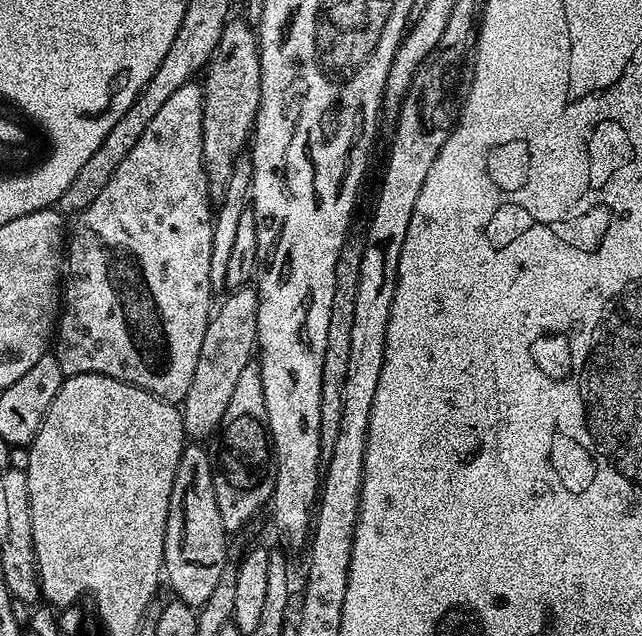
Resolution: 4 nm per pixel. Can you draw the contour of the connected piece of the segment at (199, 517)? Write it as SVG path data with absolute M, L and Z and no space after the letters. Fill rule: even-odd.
M200 442L185 443L182 458L178 458L164 535L163 579L172 587L171 595L175 599L195 609L210 598L218 578L222 578L222 570L229 563L230 533L222 526L222 514L218 514L212 458L209 449L204 447Z

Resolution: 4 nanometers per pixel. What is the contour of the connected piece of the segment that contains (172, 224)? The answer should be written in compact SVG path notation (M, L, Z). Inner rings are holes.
M189 82L174 90L170 98L158 109L158 114L150 118L150 126L142 130L134 150L122 158L122 166L114 170L114 178L106 182L102 194L86 206L86 210L75 217L76 225L71 225L70 239L66 244L66 275L62 280L62 311L58 316L58 331L54 336L54 355L62 366L65 377L78 374L102 374L127 384L138 386L150 394L169 402L183 401L186 390L194 378L194 366L198 366L198 354L202 351L202 338L206 338L206 326L214 311L210 282L210 248L214 242L214 202L210 198L208 179L202 158L202 114L204 113L204 90L199 83Z

